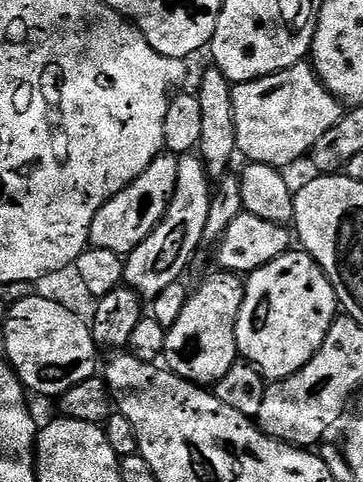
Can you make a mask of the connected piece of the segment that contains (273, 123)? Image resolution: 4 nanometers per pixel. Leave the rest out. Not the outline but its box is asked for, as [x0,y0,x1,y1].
[231,61,345,169]

